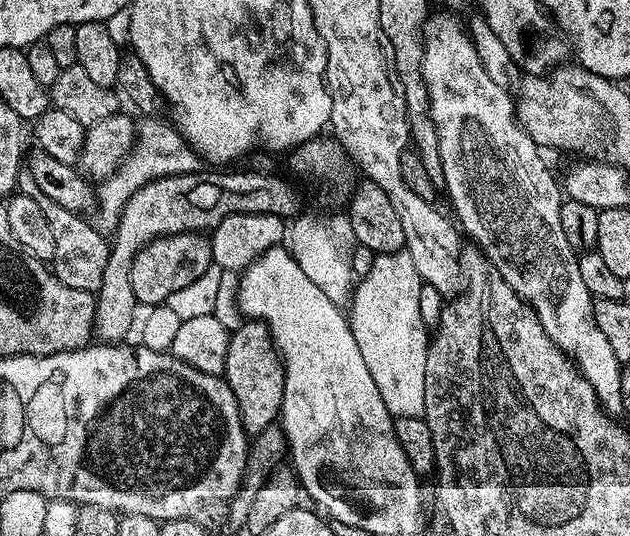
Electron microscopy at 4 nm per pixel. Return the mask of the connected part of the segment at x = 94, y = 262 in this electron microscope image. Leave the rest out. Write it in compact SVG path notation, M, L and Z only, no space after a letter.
M22 172L18 176L17 193L24 196L32 196L32 200L36 200L40 204L40 208L44 212L44 220L48 220L48 232L52 232L54 237L54 256L52 259L52 273L68 288L80 288L84 292L94 294L100 288L100 284L104 280L104 268L108 264L108 256L110 255L110 242L97 230L94 226L89 226L85 222L85 217L79 216L75 211L68 208L60 208L60 204L56 204L52 200L48 200L44 196L44 192L40 192L40 188L36 188L36 180L32 180L29 172Z

